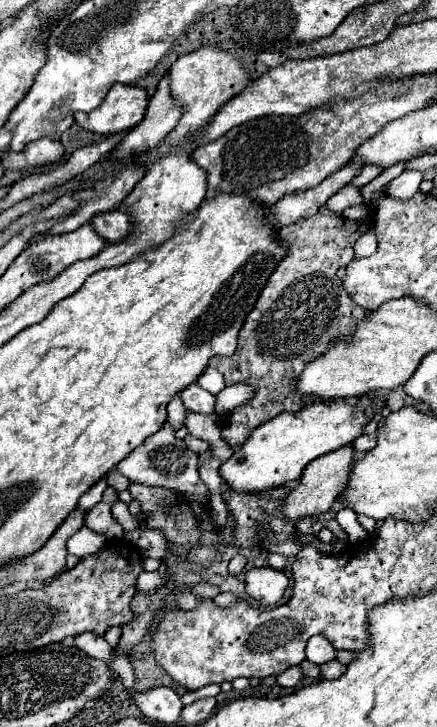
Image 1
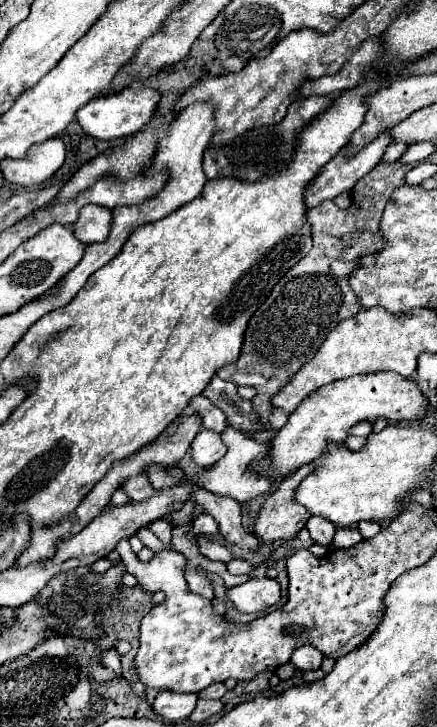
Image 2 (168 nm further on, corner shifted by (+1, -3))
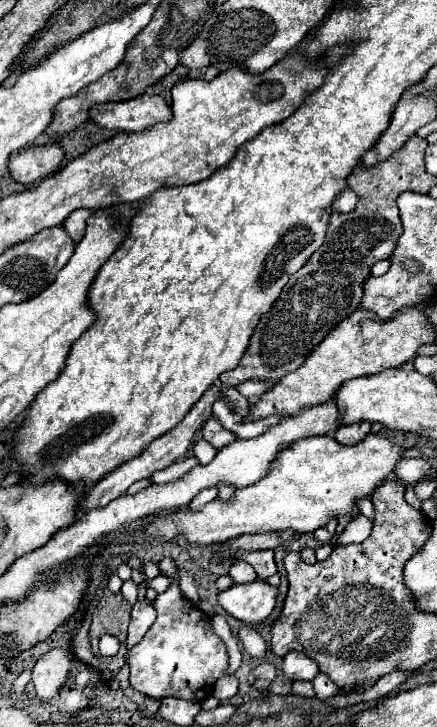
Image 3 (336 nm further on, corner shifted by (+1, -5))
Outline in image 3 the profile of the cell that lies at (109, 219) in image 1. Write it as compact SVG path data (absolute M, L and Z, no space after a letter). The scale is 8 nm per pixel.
M76 209L74 213L70 213L68 221L64 221L64 229L66 233L72 237L74 243L78 243L84 237L86 231L86 219L92 215L92 211L88 209Z

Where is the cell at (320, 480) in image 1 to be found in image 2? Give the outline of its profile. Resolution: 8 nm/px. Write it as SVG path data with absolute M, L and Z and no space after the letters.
M314 463L300 467L292 475L284 477L278 489L266 497L264 507L260 509L260 515L254 523L254 533L260 539L264 541L292 539L308 523L310 513L294 501L294 489L306 475L314 471L314 467L316 467Z

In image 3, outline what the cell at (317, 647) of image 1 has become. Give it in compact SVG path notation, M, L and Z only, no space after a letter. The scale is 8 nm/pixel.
M292 651L284 657L284 665L282 665L282 673L292 679L292 681L312 681L318 673L318 665L316 661L308 659L304 653L300 651Z

